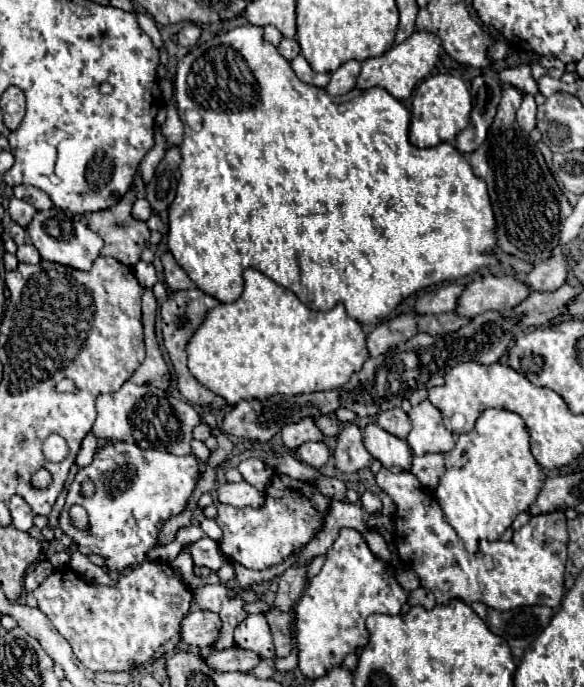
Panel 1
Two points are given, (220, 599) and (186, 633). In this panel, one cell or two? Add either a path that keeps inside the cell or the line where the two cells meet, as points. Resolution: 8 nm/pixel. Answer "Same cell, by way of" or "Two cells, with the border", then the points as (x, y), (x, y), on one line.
Two cells, with the border (195, 607), (201, 610), (216, 612), (221, 617), (222, 628), (220, 631), (220, 636), (218, 637), (216, 643), (214, 643), (213, 648)

